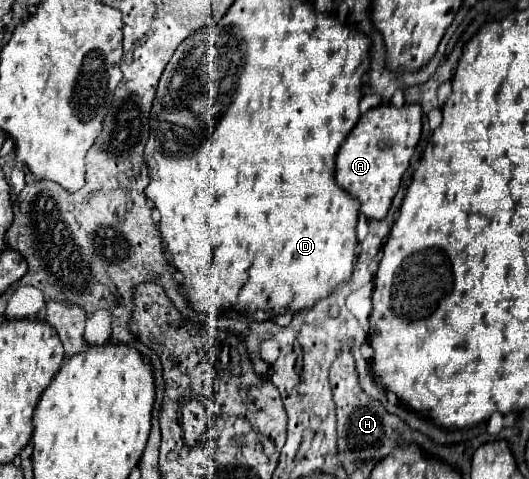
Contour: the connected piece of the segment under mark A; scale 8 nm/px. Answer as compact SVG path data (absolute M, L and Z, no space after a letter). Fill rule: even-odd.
M381 103L363 113L337 153L337 183L355 195L361 203L361 213L367 219L385 219L395 193L399 191L401 177L409 167L415 145L421 137L423 109L419 103L395 107Z

